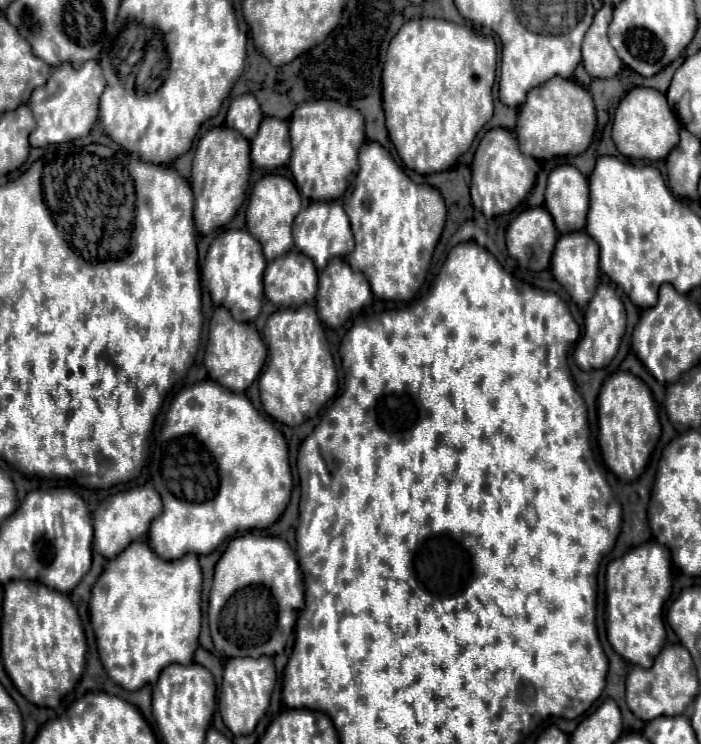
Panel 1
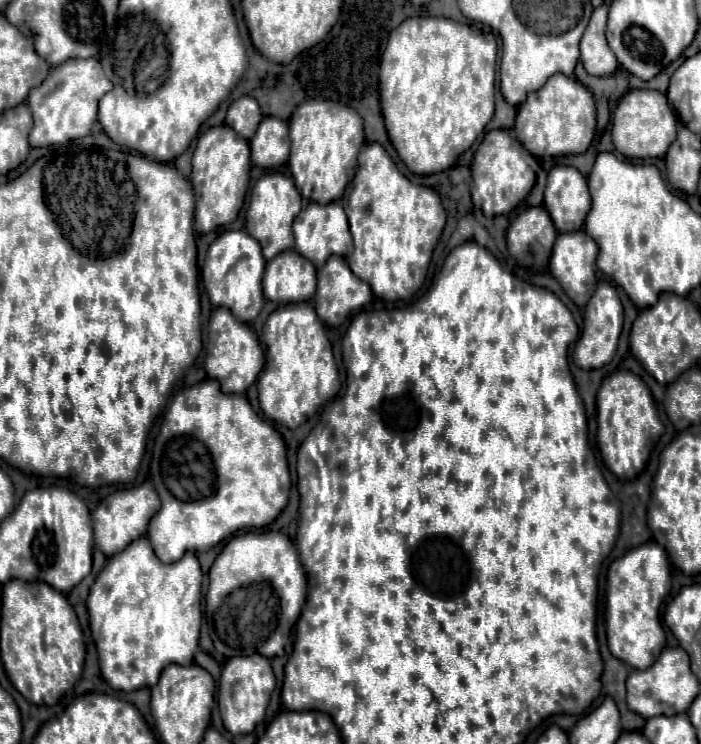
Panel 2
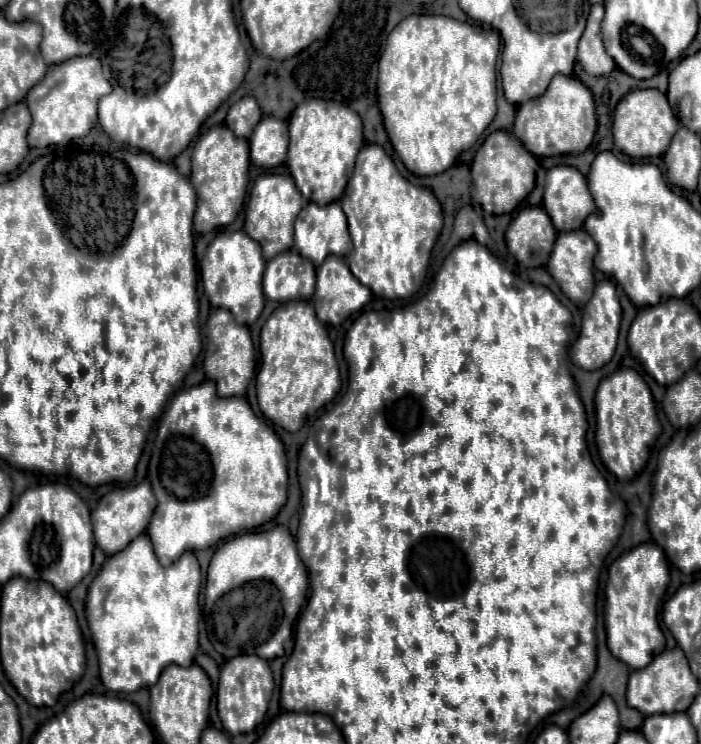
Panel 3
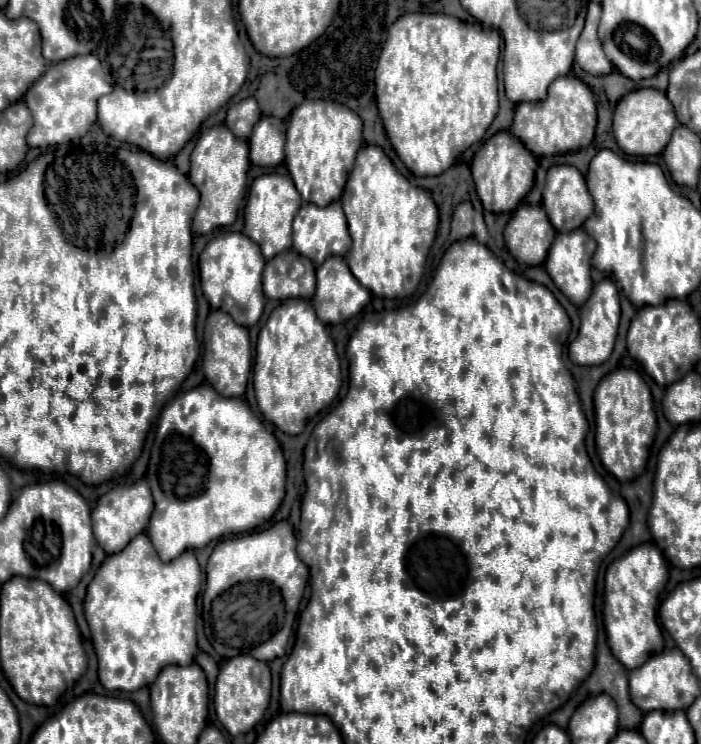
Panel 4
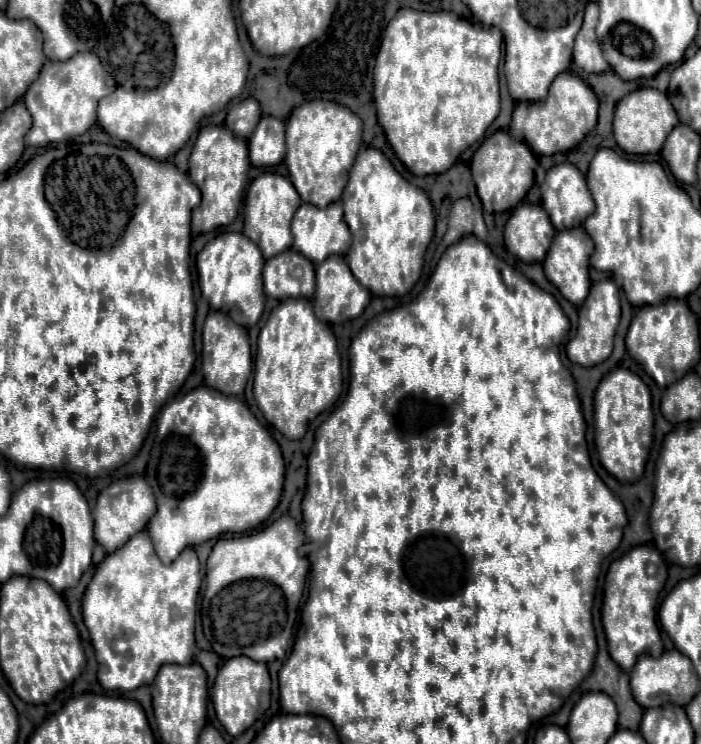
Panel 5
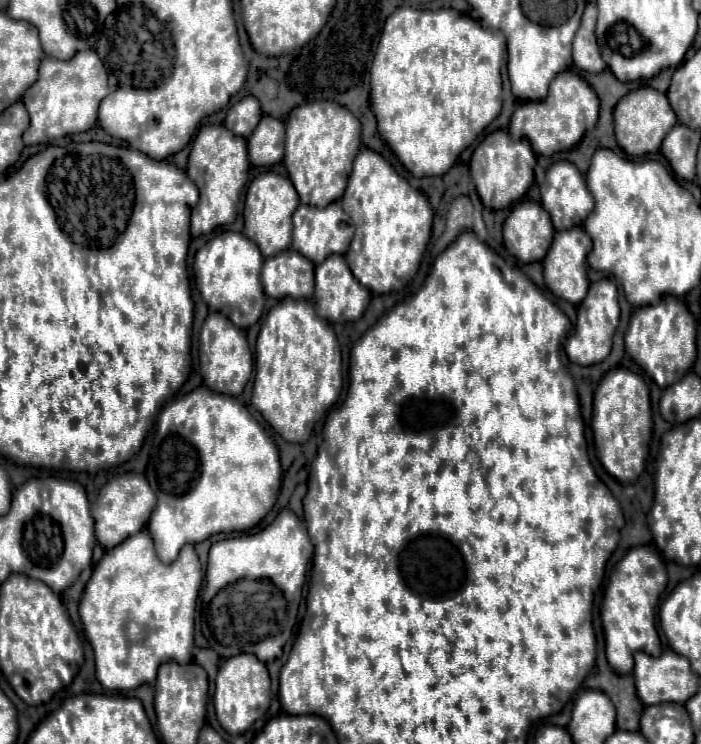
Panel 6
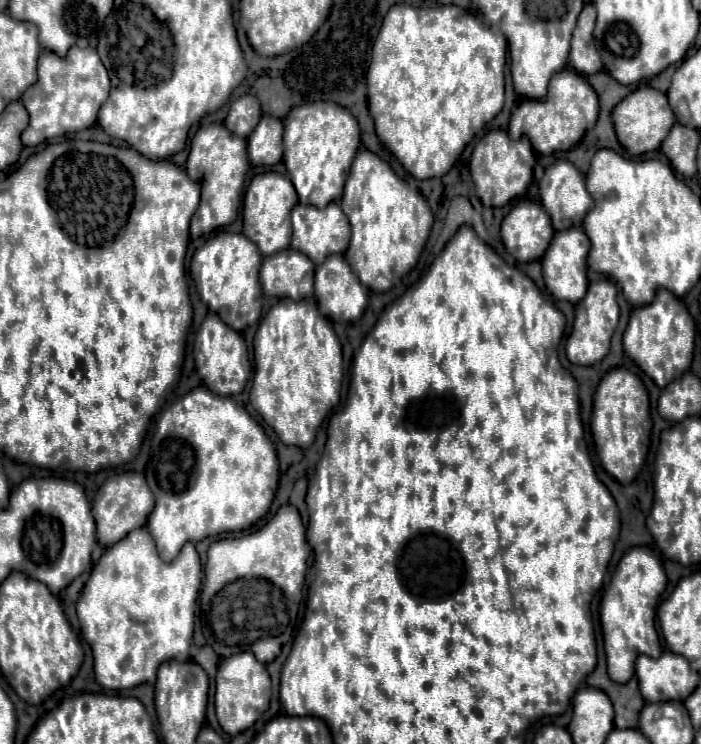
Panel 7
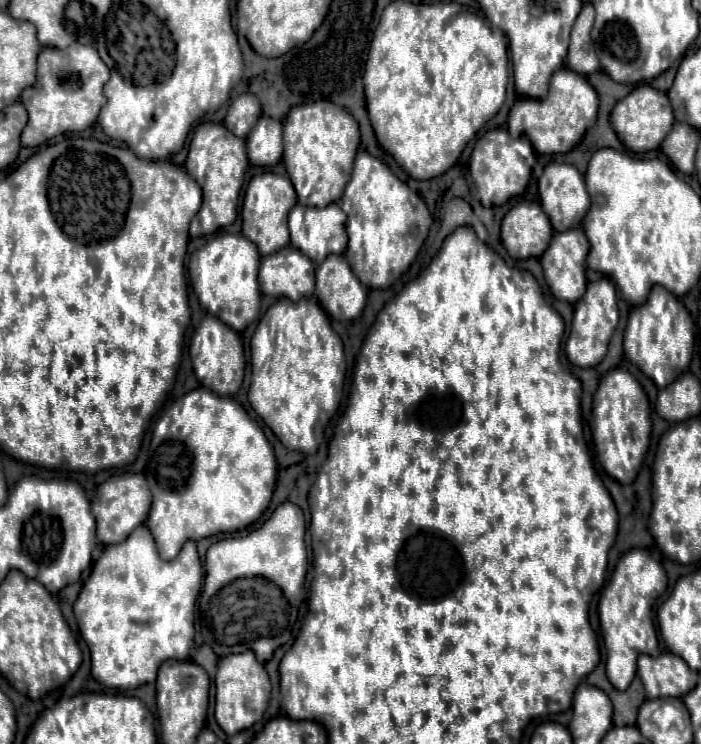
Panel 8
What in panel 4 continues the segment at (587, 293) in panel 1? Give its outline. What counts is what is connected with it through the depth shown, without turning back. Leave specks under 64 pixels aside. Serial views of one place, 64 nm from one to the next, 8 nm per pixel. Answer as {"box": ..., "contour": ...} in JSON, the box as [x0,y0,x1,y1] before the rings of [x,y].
{"box":[544,230,596,306],"contour":[[[572,230],[572,232],[560,232],[556,240],[552,242],[552,248],[548,252],[548,260],[544,264],[546,272],[554,280],[554,284],[560,288],[560,292],[576,306],[582,306],[584,300],[588,300],[590,290],[592,290],[592,278],[590,278],[590,260],[596,250],[596,242],[582,230]]]}

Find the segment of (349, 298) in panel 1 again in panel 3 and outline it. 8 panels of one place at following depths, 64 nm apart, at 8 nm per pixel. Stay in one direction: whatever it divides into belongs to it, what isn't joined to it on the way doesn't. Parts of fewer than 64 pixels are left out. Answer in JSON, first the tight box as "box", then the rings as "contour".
{"box":[311,256,372,324],"contour":[[[328,256],[328,260],[324,260],[324,264],[318,266],[316,276],[318,276],[318,282],[316,282],[311,302],[314,306],[316,316],[322,322],[340,324],[346,316],[358,312],[370,300],[370,296],[372,296],[372,292],[364,284],[360,284],[356,280],[356,276],[352,276],[346,260],[340,258],[340,256]]]}

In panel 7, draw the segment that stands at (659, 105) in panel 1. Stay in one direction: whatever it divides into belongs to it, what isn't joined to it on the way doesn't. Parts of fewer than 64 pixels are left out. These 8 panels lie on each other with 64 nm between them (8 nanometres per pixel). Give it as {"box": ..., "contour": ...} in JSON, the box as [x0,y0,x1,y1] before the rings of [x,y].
{"box":[612,86,674,156],"contour":[[[642,86],[628,94],[616,108],[612,110],[612,122],[616,128],[616,136],[620,144],[634,156],[658,150],[664,136],[668,136],[670,128],[674,126],[674,112],[668,104],[668,98],[664,92],[654,90],[650,86]]]}

